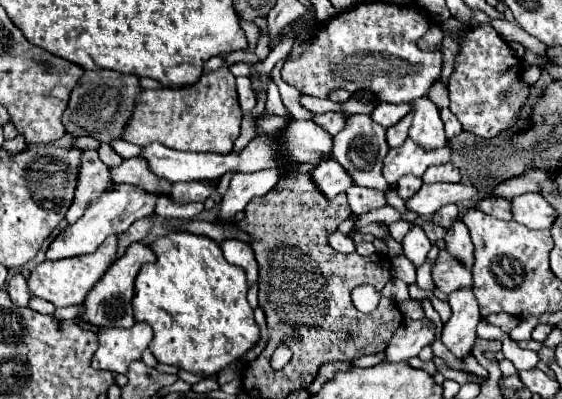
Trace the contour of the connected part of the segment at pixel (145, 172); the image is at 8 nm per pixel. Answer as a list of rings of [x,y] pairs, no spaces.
[[[135,157],[135,159],[125,159],[119,167],[111,169],[111,177],[115,183],[131,183],[131,185],[139,185],[143,189],[149,189],[151,193],[169,193],[173,183],[167,181],[165,177],[157,177],[145,159]]]

